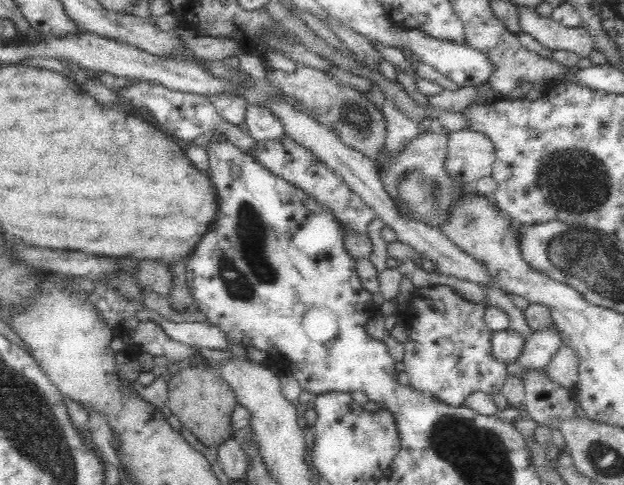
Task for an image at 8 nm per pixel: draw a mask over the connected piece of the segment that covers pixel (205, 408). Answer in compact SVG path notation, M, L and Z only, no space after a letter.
M198 365L184 367L173 373L168 383L166 411L176 415L181 425L189 429L198 441L208 447L217 447L225 439L234 437L229 425L229 417L237 406L234 390L219 376L213 365Z

